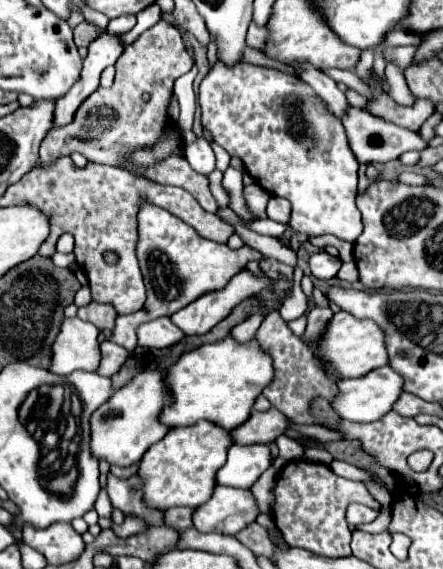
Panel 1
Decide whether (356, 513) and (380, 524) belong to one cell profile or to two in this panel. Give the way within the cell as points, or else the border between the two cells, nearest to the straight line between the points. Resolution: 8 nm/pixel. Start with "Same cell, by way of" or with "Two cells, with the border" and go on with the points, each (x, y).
Two cells, with the border (357, 529), (357, 527), (361, 524), (373, 522), (378, 516), (379, 511)

